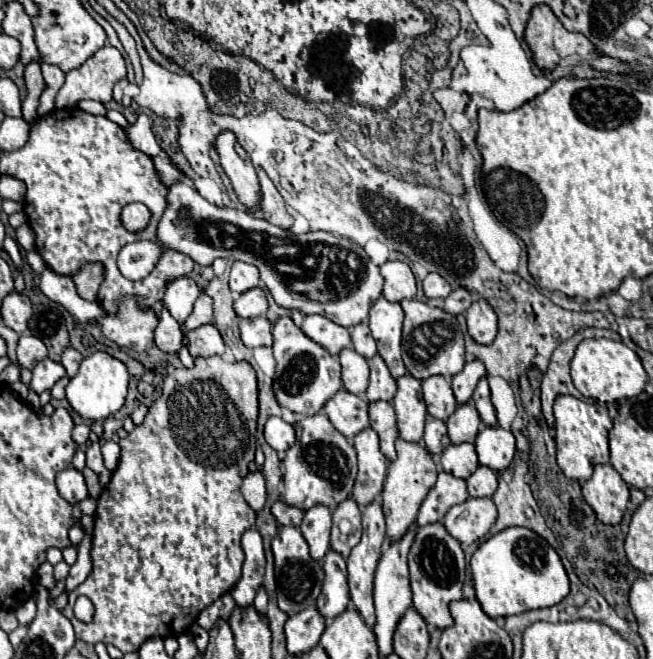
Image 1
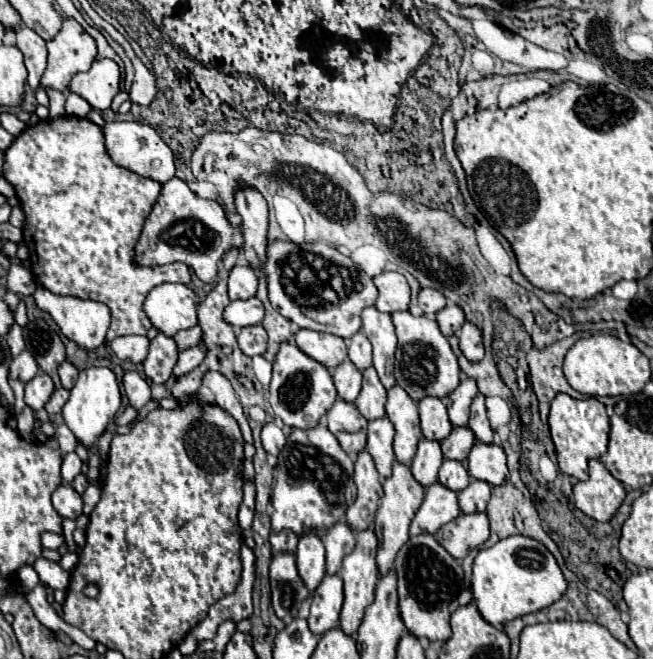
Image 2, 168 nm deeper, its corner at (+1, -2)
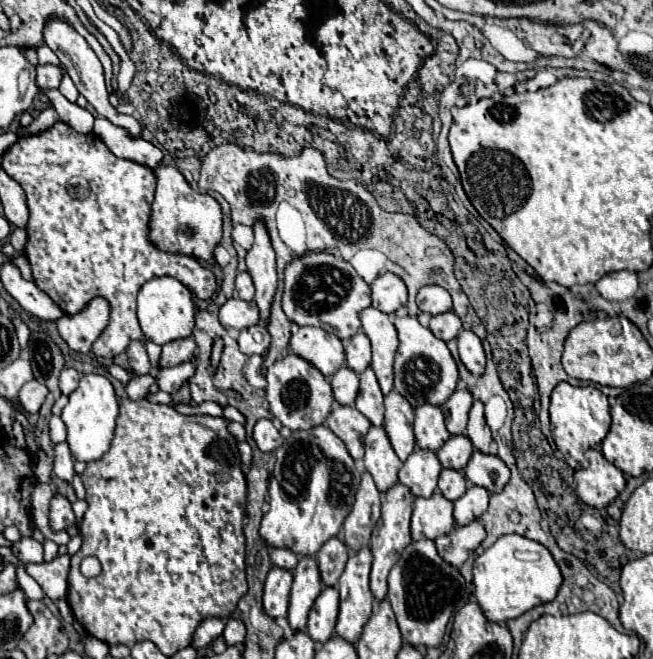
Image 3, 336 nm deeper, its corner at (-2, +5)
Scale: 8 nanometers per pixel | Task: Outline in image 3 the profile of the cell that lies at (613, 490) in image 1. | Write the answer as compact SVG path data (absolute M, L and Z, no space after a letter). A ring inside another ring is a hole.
M589 449L587 459L589 467L575 471L575 493L589 507L605 509L625 489L625 477L597 449Z

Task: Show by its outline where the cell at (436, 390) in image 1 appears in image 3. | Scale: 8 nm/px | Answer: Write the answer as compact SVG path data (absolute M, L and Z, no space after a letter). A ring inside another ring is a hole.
M425 403L415 409L415 441L421 449L437 451L451 433L445 427L445 415L439 405Z

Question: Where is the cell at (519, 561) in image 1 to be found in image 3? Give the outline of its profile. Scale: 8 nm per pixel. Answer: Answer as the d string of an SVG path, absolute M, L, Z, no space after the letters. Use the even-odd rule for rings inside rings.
M503 535L489 549L485 549L473 565L473 585L475 597L489 621L509 621L525 611L553 601L563 575L555 563L549 549L537 541L531 541L523 535Z

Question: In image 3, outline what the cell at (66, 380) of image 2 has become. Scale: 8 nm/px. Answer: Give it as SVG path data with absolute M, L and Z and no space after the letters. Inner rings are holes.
M65 367L65 369L61 371L61 377L59 377L61 393L63 393L63 395L69 395L69 393L77 387L79 379L81 379L81 375L77 373L77 369L73 369L73 367Z

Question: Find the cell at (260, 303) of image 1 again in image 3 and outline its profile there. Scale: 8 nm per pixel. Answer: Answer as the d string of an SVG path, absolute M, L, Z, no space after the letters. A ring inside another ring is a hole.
M231 297L225 301L225 305L219 309L219 321L225 329L245 329L255 323L259 323L259 309L255 301L243 301L237 297Z

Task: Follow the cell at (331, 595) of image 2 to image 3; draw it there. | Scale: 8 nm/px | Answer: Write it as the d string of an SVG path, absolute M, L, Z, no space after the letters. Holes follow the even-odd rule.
M323 587L321 595L315 599L309 611L307 633L313 641L325 643L335 629L337 623L337 609L339 609L339 589L337 587Z

